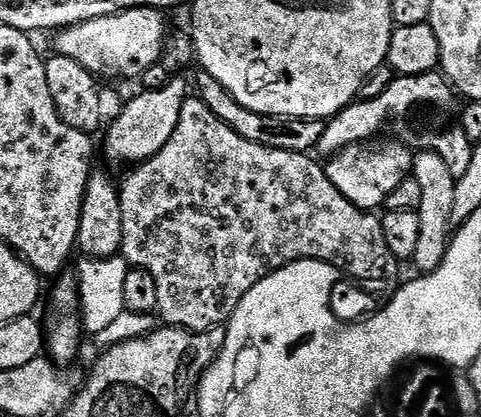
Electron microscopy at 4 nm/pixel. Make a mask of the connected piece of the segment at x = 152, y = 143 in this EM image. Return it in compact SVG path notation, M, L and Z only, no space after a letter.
M171 78L167 86L163 86L158 92L141 90L138 93L138 96L131 97L122 106L121 113L113 120L113 125L110 128L108 125L103 132L105 156L117 164L132 165L134 162L144 162L159 154L159 150L163 150L163 146L171 142L175 126L179 126L179 118L187 102L185 84L177 78Z

